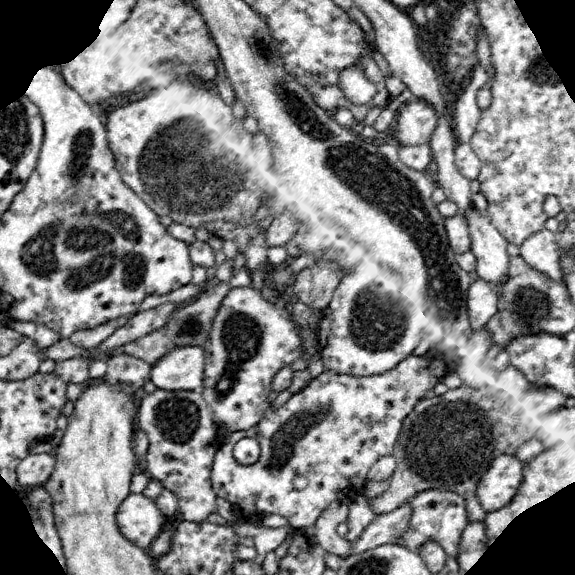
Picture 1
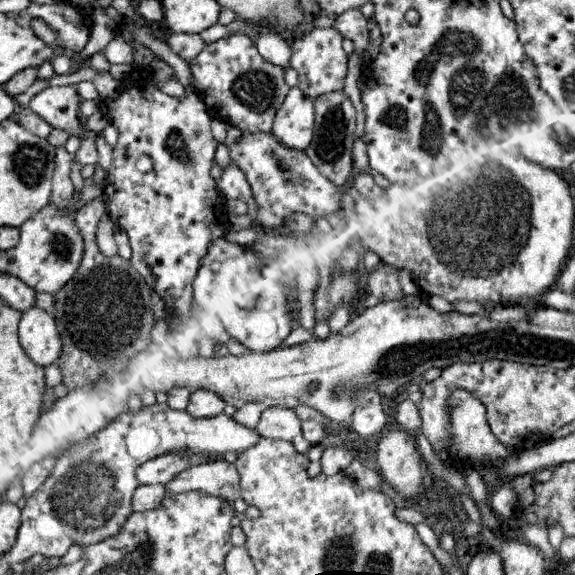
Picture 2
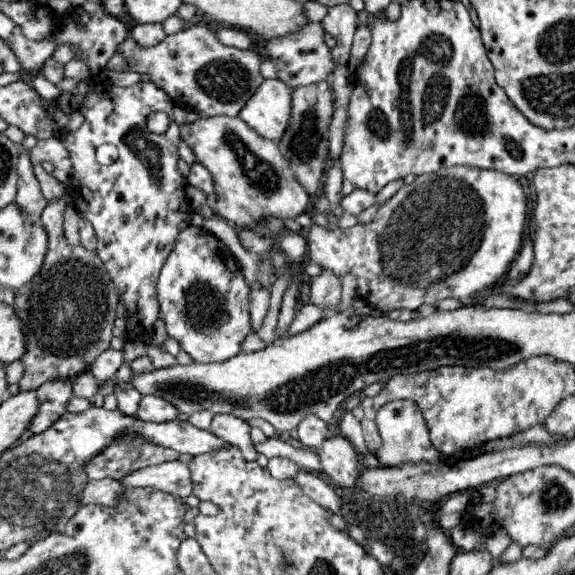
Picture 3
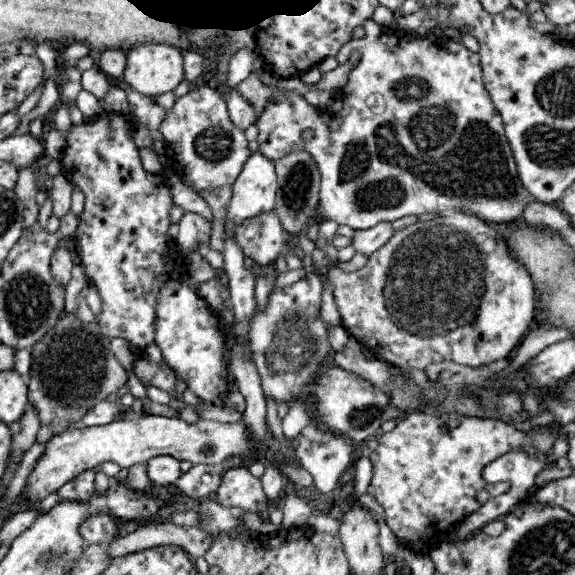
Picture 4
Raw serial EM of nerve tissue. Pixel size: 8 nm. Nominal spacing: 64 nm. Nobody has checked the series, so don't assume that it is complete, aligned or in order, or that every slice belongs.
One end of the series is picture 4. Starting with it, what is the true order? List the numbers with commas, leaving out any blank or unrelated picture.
4, 2, 3, 1

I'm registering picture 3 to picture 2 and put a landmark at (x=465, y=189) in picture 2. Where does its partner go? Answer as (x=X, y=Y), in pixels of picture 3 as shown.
(x=421, y=205)

